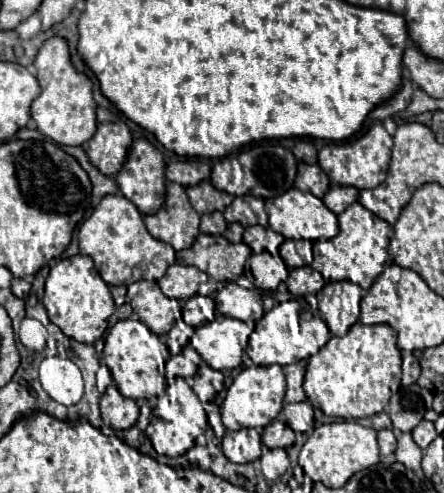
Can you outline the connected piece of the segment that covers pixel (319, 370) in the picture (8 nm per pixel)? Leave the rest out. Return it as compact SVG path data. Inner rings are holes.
M355 323L347 335L331 337L319 353L315 353L307 363L303 389L313 407L319 407L325 415L341 419L361 419L381 413L393 391L401 385L401 351L397 347L397 333L389 325L363 325Z

